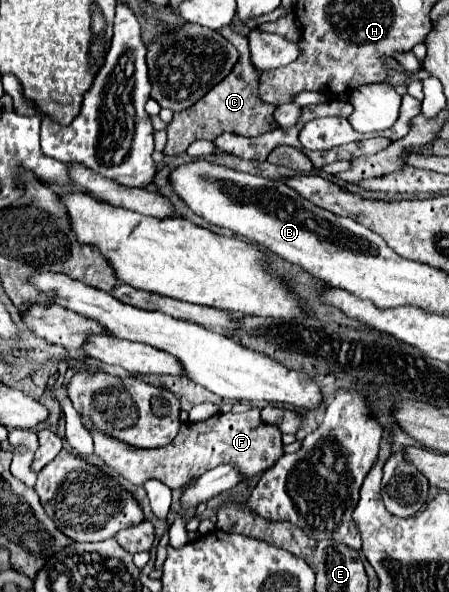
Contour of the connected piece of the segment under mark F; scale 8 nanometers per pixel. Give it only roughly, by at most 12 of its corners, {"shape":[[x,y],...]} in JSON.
{"shape":[[259,409],[183,423],[157,449],[95,429],[95,453],[125,479],[179,489],[231,463],[247,479],[283,457]]}

